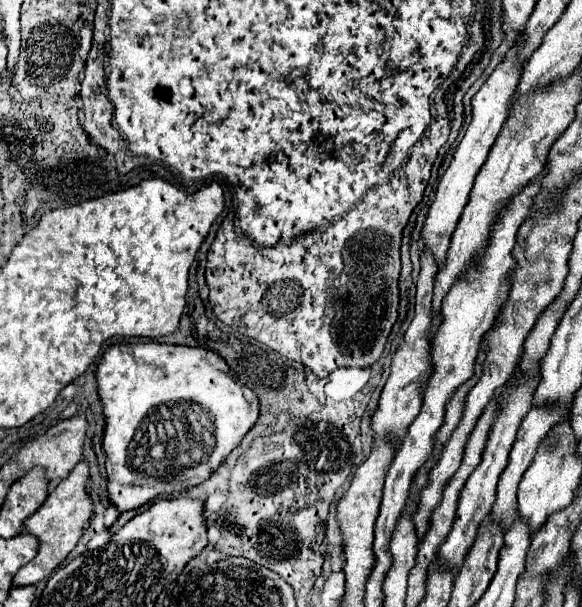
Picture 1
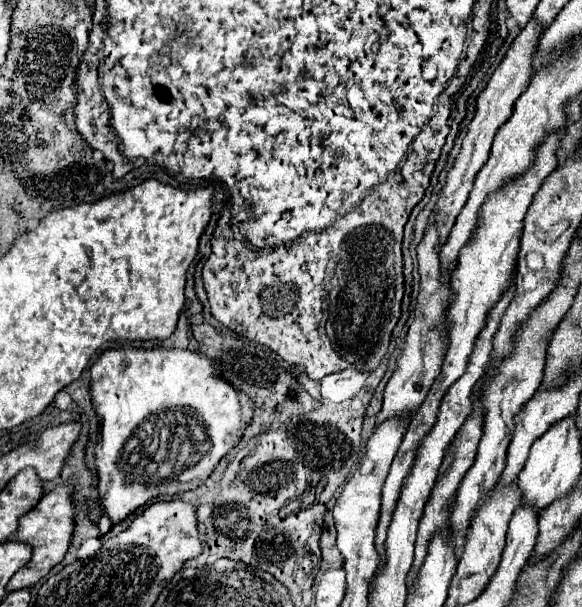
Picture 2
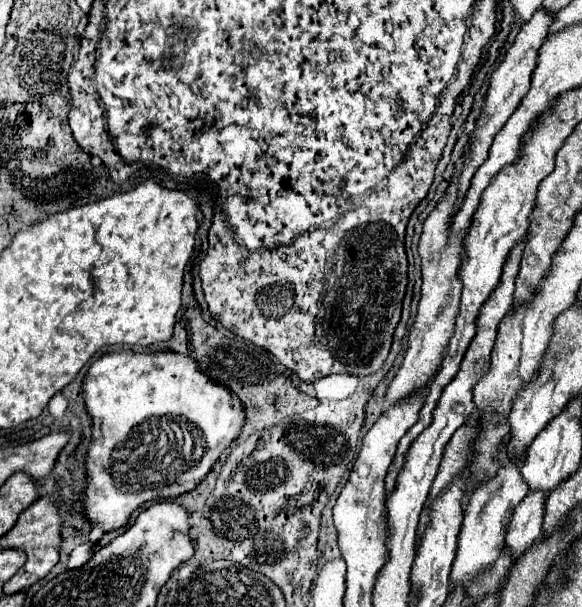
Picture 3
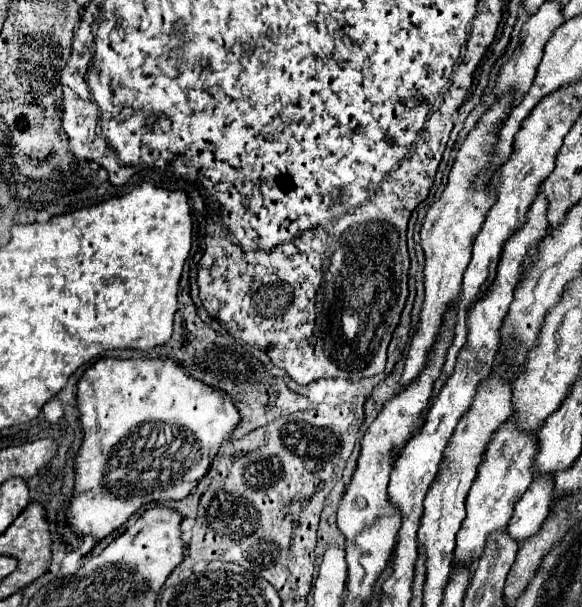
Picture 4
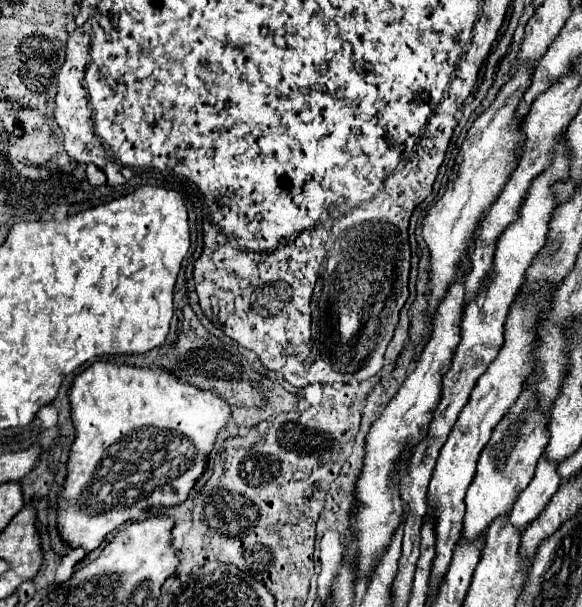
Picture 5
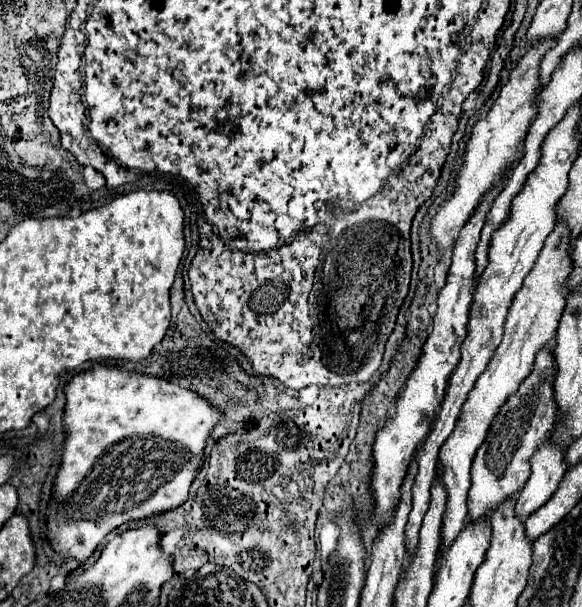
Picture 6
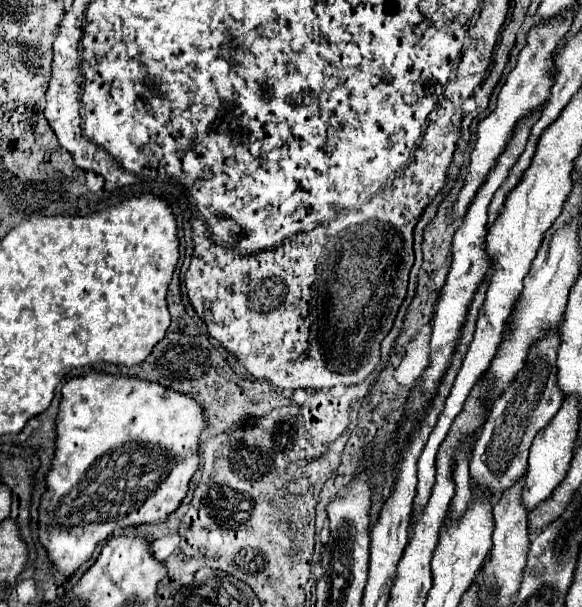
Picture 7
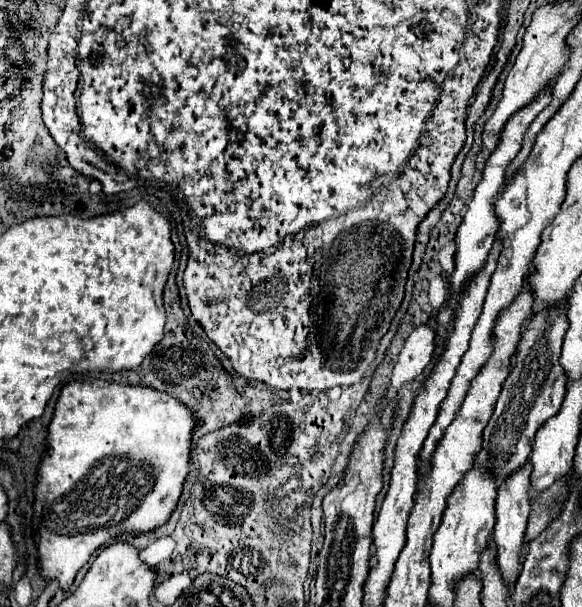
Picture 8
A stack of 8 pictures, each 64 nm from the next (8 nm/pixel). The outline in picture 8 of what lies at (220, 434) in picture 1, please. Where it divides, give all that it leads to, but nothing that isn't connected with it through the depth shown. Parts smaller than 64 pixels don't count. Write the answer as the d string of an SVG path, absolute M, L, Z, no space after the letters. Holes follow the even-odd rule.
M96 378L68 382L60 392L54 418L48 426L48 454L42 460L36 484L34 530L42 576L46 580L56 578L60 588L66 590L98 546L108 544L122 532L140 534L166 524L190 472L194 428L196 416L192 410L156 388L144 384L126 386Z

